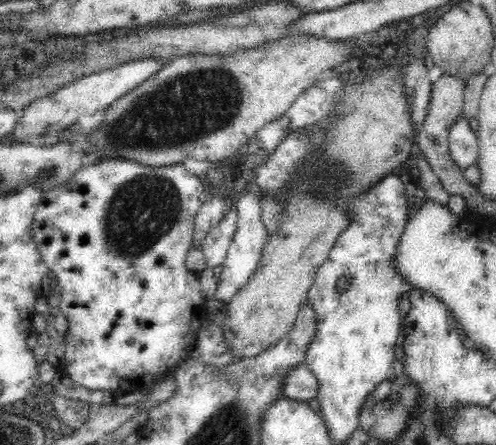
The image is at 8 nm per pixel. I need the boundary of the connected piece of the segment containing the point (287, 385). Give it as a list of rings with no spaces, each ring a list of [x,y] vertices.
[[[305,363],[294,366],[282,378],[282,386],[280,386],[282,397],[295,401],[308,401],[317,396],[317,392],[317,380]]]

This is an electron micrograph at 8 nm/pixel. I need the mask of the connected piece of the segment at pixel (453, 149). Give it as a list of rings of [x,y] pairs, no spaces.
[[[462,117],[449,128],[448,150],[452,161],[465,171],[477,162],[478,147],[475,132],[470,128],[470,123]]]

